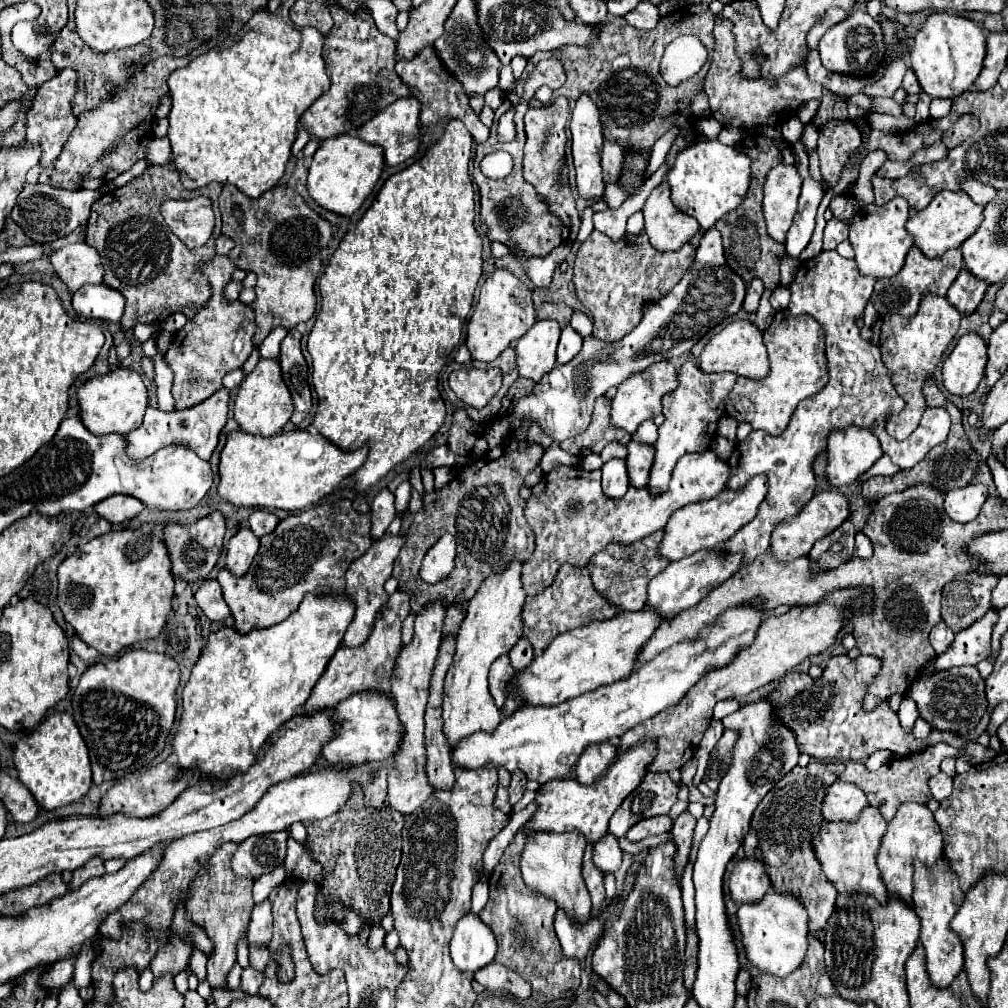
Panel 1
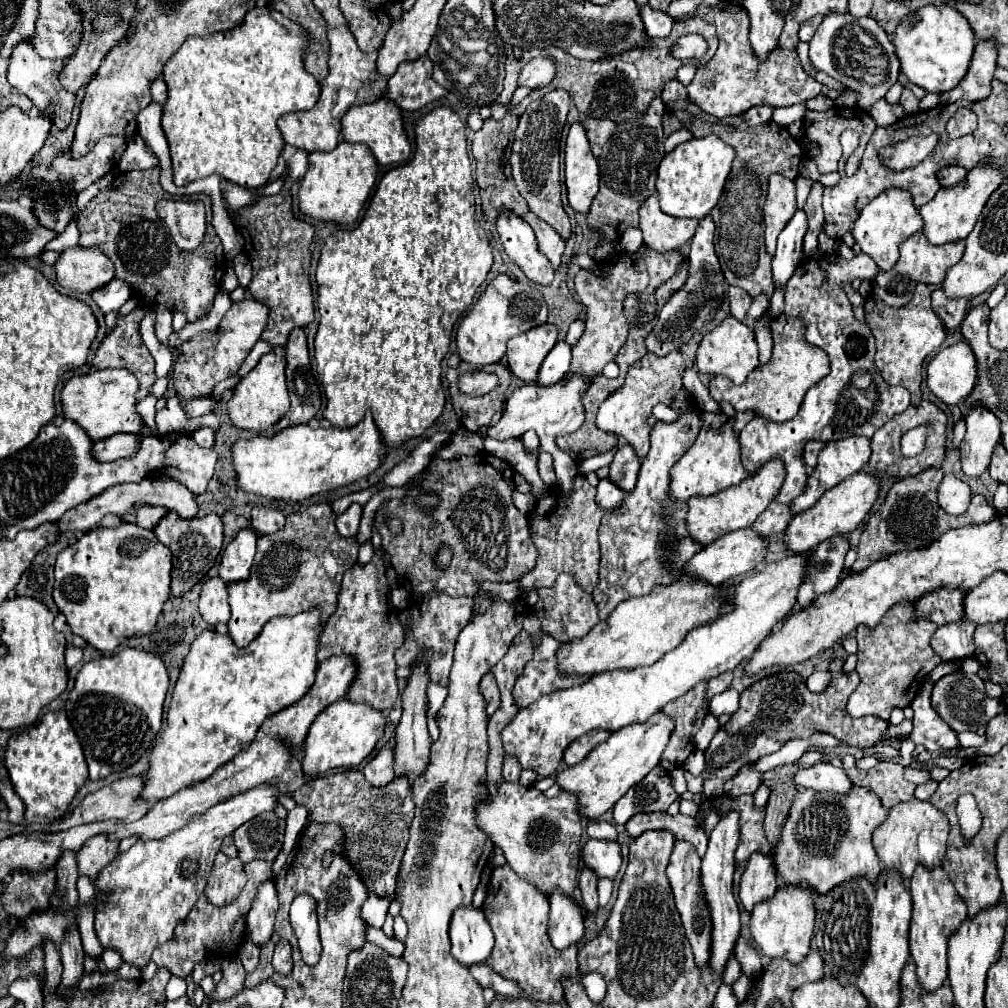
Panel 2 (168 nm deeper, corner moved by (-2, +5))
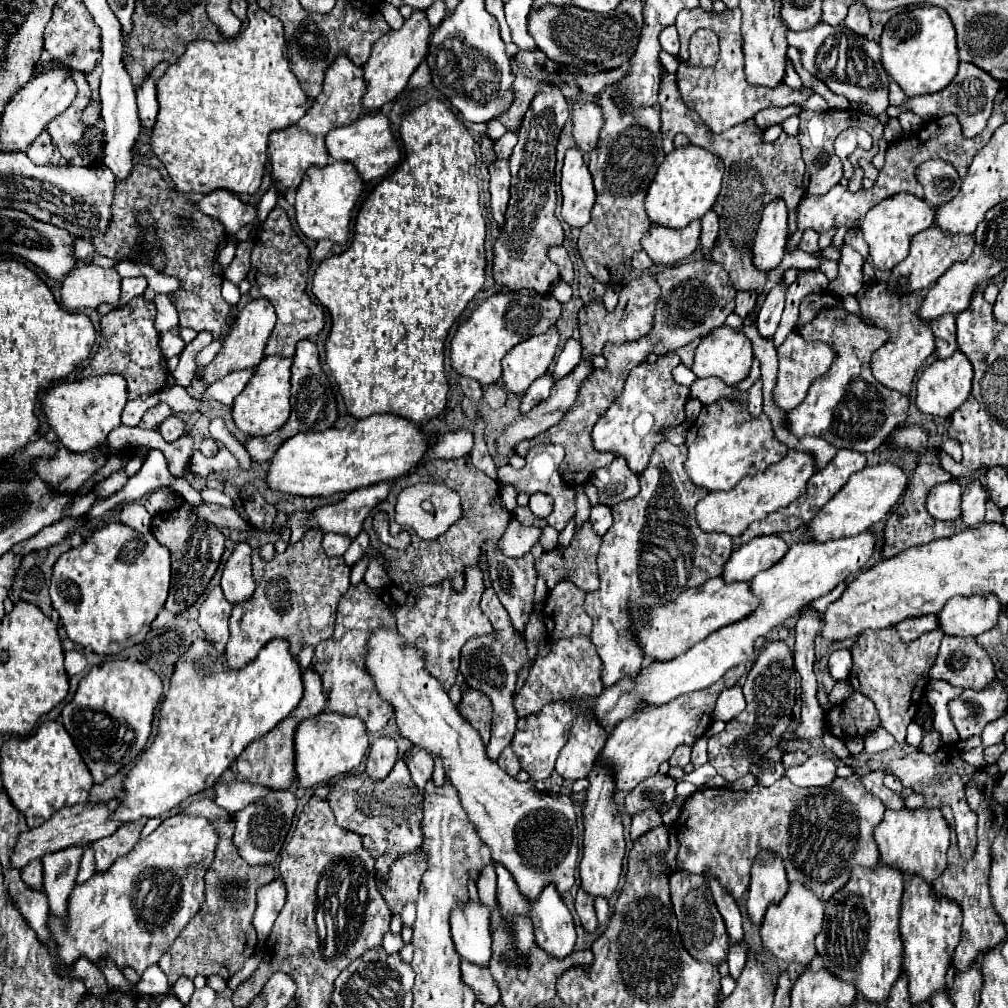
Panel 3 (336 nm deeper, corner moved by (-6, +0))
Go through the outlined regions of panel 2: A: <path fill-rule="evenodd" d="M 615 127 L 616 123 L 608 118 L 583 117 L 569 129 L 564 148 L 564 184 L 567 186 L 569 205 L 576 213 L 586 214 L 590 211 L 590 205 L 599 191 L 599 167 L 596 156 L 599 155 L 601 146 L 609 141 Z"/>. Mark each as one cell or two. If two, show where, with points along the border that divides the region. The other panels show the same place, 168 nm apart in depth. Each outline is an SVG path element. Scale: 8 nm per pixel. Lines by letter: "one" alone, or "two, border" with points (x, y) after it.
A: two, border (580, 121), (586, 134), (589, 148), (595, 156)

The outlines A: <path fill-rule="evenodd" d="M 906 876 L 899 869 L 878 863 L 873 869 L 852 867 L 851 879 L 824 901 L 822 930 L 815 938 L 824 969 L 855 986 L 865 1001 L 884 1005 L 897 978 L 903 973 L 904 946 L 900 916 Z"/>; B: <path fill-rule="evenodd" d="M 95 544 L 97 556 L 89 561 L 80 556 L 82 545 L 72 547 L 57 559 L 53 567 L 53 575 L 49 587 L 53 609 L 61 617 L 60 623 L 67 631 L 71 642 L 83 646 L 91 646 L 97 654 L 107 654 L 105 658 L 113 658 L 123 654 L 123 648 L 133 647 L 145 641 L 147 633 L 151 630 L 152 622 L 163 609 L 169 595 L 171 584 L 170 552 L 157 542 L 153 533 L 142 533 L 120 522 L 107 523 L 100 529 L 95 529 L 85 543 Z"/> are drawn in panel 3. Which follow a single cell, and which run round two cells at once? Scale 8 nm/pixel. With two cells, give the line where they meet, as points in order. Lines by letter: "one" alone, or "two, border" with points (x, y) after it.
A: one
B: one

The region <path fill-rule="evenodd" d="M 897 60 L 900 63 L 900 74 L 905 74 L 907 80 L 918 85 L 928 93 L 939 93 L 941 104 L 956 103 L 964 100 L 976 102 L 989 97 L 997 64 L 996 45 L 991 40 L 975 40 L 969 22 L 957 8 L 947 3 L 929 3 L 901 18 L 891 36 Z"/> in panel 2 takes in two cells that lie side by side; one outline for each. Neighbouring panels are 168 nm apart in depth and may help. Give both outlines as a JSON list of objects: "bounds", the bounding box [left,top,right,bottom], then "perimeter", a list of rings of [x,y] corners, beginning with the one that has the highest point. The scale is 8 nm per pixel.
[{"bounds":[891,3,976,93],"perimeter":[[[929,3],[901,18],[891,36],[900,74],[928,93],[954,89],[965,77],[972,61],[976,40],[969,22],[947,3]]]},{"bounds":[940,40,997,104],"perimeter":[[[991,40],[976,41],[969,69],[959,85],[940,93],[941,104],[956,103],[964,100],[976,102],[989,97],[997,64],[996,45]]]}]

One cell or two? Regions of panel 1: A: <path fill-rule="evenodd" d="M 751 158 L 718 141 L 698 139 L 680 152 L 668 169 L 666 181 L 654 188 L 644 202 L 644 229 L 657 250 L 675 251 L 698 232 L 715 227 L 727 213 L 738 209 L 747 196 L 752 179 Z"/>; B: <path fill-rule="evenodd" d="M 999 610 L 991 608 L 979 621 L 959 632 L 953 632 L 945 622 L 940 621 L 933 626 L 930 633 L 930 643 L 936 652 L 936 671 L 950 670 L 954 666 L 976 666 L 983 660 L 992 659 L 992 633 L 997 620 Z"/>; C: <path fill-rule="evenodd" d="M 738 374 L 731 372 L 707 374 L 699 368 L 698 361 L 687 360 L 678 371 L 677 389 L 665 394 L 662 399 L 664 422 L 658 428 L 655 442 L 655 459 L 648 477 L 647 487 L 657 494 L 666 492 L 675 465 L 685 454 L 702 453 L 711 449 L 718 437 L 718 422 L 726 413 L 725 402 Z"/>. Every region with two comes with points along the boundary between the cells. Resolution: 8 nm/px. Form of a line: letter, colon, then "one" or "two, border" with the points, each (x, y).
A: two, border (666, 180), (670, 187), (671, 202), (677, 208), (692, 216), (699, 224), (701, 230)
B: two, border (956, 632), (949, 647), (944, 652), (936, 655)
C: one

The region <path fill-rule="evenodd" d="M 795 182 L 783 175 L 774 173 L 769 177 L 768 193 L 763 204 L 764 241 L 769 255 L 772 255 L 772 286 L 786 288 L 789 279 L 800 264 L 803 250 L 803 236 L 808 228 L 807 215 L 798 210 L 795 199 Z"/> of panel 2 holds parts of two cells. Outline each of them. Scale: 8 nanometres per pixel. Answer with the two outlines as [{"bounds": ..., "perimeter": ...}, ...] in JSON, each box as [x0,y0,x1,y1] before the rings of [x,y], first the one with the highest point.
[{"bounds":[763,173,798,255],"perimeter":[[[774,173],[769,177],[768,193],[763,204],[764,241],[769,255],[775,253],[778,235],[798,210],[795,186],[794,180],[781,174]]]},{"bounds":[772,210,808,288],"perimeter":[[[797,210],[778,235],[776,250],[772,255],[772,286],[786,288],[789,279],[800,264],[803,250],[803,236],[808,228],[804,210]]]}]

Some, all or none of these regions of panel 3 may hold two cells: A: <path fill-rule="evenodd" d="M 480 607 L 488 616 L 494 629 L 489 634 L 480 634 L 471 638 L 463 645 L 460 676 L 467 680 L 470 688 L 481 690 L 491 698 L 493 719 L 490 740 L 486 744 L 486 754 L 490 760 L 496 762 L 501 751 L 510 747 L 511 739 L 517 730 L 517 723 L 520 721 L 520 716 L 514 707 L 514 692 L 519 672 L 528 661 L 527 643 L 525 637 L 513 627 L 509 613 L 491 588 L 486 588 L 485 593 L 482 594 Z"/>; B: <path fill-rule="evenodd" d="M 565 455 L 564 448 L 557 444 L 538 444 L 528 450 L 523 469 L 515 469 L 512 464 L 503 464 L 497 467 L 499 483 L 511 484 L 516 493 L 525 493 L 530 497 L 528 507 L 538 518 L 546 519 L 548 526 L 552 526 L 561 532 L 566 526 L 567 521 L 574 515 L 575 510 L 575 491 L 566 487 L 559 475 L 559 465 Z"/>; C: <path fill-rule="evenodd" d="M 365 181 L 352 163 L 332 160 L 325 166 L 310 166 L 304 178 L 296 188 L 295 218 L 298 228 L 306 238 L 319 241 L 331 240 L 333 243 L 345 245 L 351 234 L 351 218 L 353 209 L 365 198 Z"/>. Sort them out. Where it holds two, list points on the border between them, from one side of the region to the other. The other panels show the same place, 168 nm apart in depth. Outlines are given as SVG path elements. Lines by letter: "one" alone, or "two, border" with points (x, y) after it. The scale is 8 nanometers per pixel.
A: one
B: two, border (529, 496), (535, 491), (543, 491), (552, 498), (553, 507), (545, 518)
C: one

